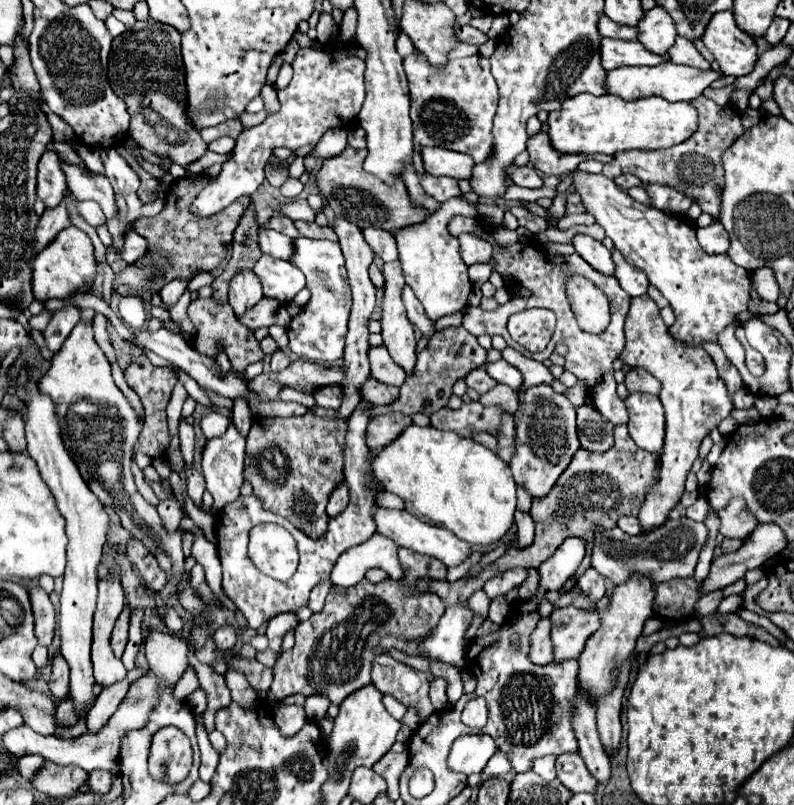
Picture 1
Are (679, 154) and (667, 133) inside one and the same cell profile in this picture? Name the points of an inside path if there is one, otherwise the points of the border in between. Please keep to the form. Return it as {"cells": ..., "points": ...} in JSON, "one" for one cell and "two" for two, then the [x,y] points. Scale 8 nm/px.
{"cells":"two","points":[[613,156],[620,151],[632,149],[656,150],[670,148],[689,139],[697,129],[697,111],[691,102]]}

